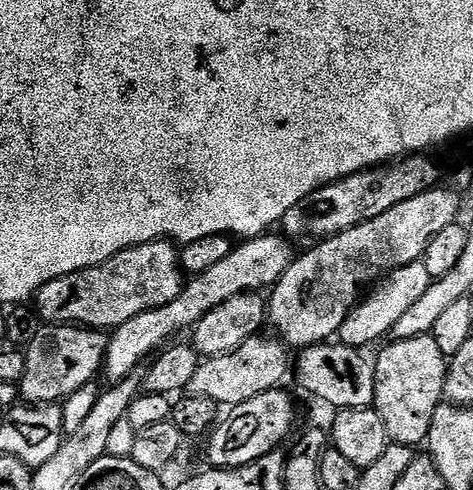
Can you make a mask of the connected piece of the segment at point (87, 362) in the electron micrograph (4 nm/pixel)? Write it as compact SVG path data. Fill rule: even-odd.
M66 323L40 326L33 341L25 347L25 367L18 394L27 405L55 405L67 399L77 389L92 382L100 374L103 356L107 353L108 336L94 327Z

